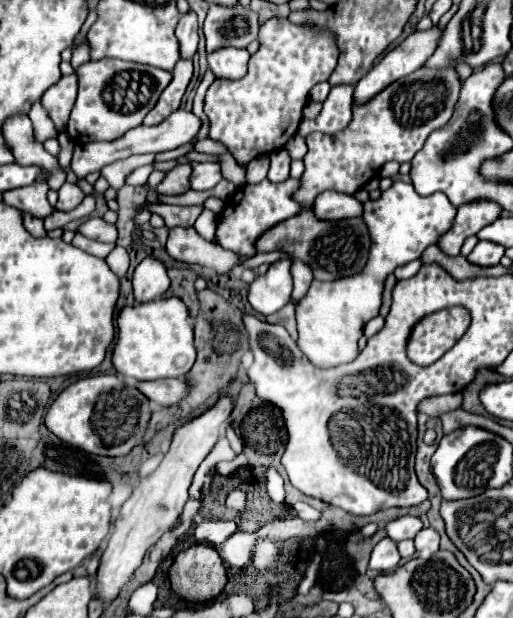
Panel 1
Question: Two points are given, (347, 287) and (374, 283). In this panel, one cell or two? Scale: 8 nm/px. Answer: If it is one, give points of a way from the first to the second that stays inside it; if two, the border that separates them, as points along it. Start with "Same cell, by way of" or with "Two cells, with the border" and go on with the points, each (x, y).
Same cell, by way of (361, 281)

